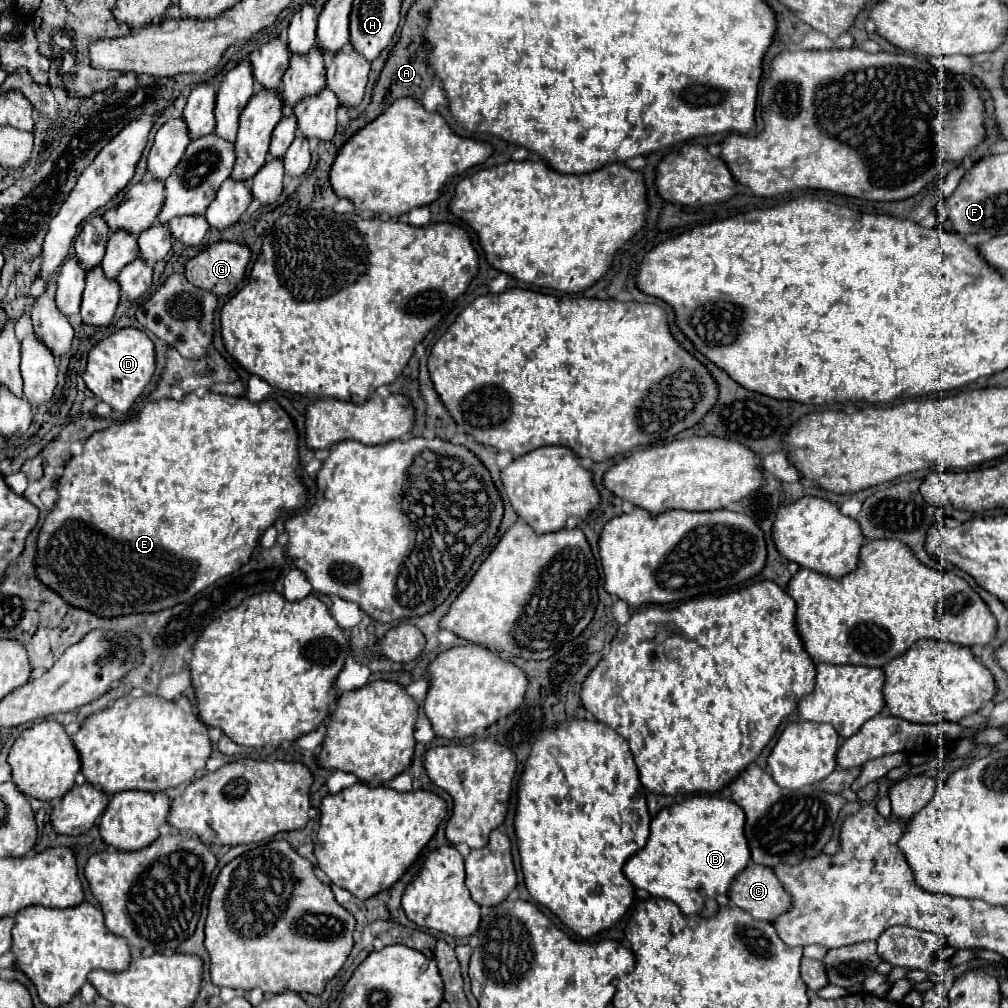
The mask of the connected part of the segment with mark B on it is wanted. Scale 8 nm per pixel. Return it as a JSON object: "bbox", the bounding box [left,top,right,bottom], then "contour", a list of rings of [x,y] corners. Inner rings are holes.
{"bbox":[625,795,751,915],"contour":[[[695,795],[665,807],[651,821],[649,845],[625,863],[627,879],[635,887],[649,891],[651,897],[673,901],[683,915],[697,915],[707,899],[729,895],[737,875],[751,863],[743,825],[743,809],[731,799],[717,795]]]}

